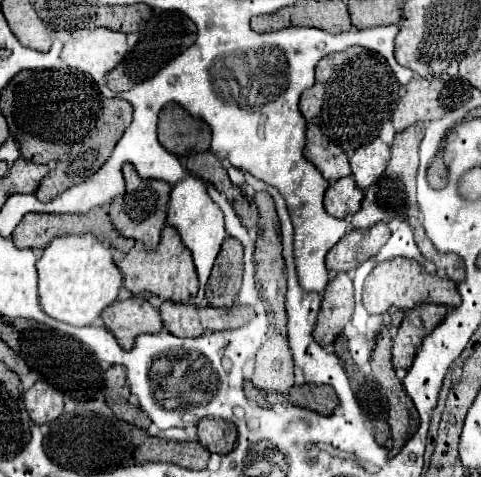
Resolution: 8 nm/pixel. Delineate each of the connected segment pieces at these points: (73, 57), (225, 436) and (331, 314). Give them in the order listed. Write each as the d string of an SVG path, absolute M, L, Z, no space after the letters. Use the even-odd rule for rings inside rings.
M111 28L73 30L61 58L69 68L81 70L99 80L111 72L127 52L127 36Z
M203 418L199 420L199 442L217 454L229 454L235 448L237 428L233 422Z
M337 274L323 292L321 310L315 326L315 340L321 346L333 344L353 314L353 280L349 274Z

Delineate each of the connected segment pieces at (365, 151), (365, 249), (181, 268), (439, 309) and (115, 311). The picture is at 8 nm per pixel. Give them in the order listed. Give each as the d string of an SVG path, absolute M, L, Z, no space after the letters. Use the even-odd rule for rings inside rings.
M375 138L372 142L360 146L349 158L353 168L353 178L361 190L371 186L387 168L389 162L389 146Z
M379 222L367 230L351 230L347 232L335 248L325 258L325 264L333 272L349 272L361 266L365 260L373 258L379 248L389 240L387 222Z
M165 226L161 234L161 242L155 250L129 250L121 262L117 262L119 270L123 272L123 286L129 288L133 294L139 292L153 292L163 300L173 302L191 302L197 294L199 280L197 270L193 264L191 252L183 246L179 232L173 226Z
M417 304L405 316L399 332L393 340L393 364L395 368L409 368L423 336L427 336L445 318L447 306L443 304Z
M133 296L129 300L117 300L115 304L107 306L101 318L125 350L133 348L133 342L139 334L143 332L155 334L163 328L159 310L153 308L141 296Z

